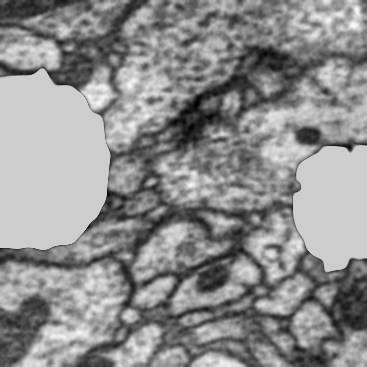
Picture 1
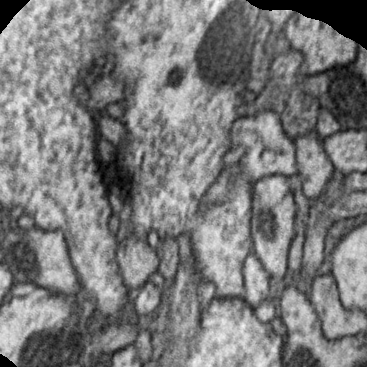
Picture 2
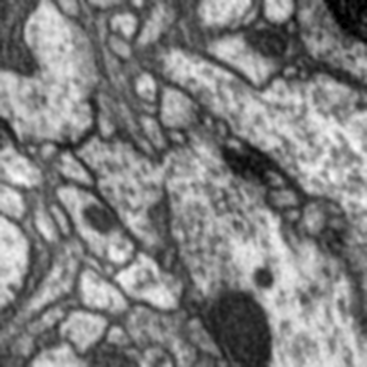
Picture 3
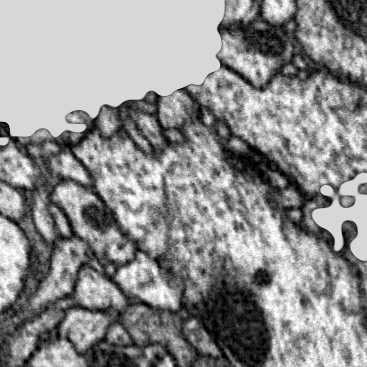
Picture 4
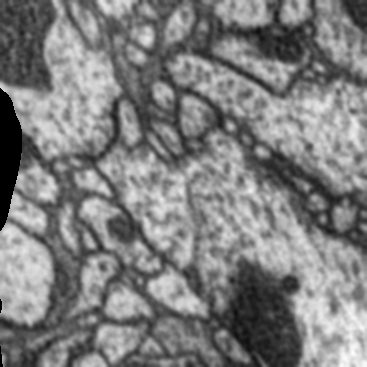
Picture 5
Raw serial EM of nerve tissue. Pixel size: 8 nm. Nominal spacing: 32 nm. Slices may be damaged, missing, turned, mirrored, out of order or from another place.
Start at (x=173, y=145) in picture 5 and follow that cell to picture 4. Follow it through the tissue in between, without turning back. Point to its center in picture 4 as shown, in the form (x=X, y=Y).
(x=147, y=124)

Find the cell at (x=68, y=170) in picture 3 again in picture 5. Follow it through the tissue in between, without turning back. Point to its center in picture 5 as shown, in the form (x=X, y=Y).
(x=89, y=180)

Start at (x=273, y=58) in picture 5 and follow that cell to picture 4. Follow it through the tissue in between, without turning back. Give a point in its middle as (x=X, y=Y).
(x=258, y=52)

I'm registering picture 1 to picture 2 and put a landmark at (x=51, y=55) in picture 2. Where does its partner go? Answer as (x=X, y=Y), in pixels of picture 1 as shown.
(x=275, y=13)

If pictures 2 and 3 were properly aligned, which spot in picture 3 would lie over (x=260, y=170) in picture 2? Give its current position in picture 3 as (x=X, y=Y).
(x=140, y=259)

